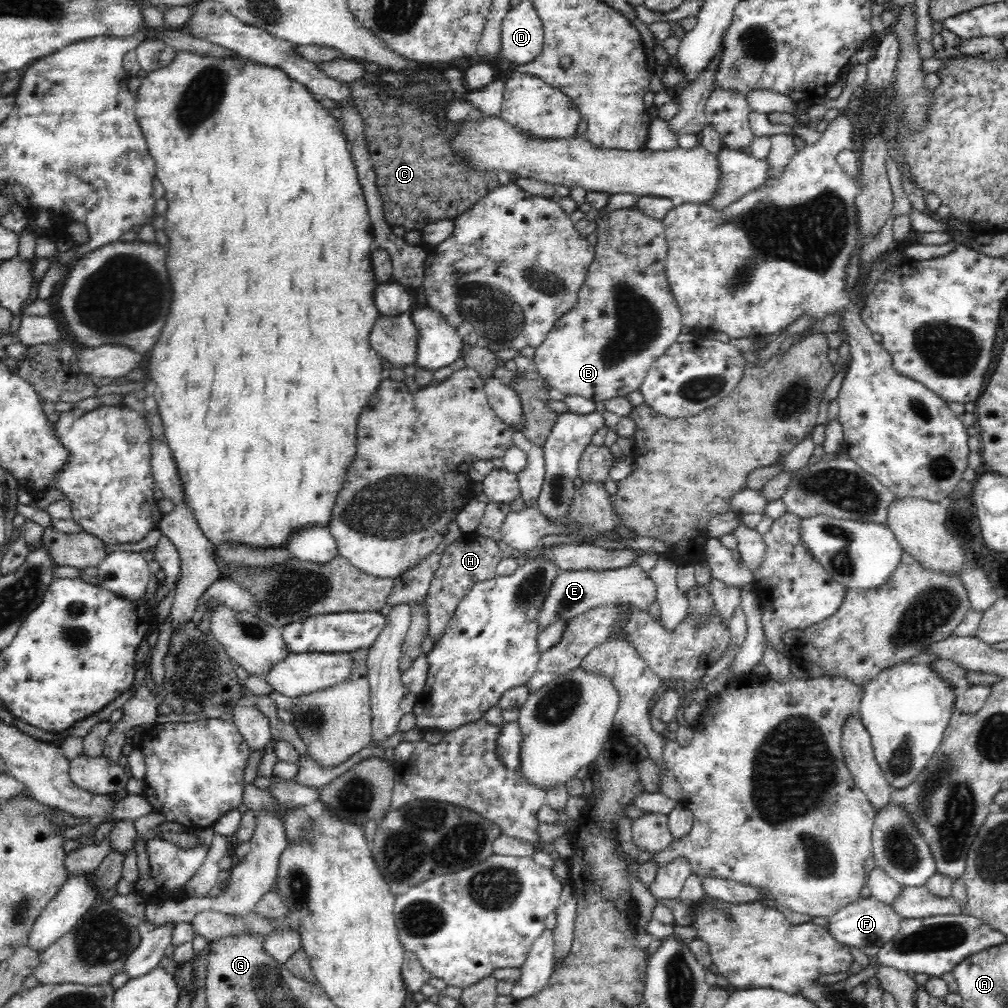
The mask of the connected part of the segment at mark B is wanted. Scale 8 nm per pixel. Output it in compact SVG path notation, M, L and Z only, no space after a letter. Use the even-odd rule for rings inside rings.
M618 210L600 215L602 218L598 218L596 230L600 236L596 246L596 262L587 272L574 308L555 322L546 340L536 348L532 366L546 385L558 388L565 395L582 396L597 405L606 399L625 398L638 389L649 366L671 344L678 342L678 336L686 330L667 281L669 248L663 222L637 210Z

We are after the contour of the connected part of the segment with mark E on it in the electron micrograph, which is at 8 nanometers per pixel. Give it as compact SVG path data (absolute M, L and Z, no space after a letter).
M635 564L614 570L560 570L550 584L548 595L541 604L538 619L538 633L546 631L552 624L562 621L568 623L572 618L588 610L612 603L630 604L646 611L655 599L654 583L645 572Z

